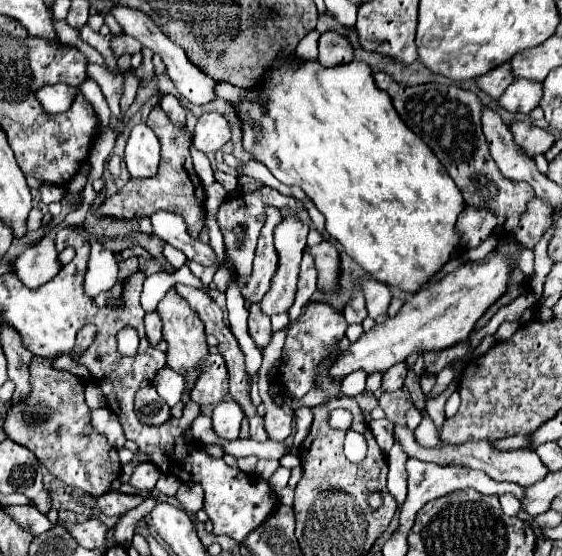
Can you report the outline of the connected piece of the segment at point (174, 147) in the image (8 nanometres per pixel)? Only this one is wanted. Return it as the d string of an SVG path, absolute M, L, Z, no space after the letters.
M152 108L148 126L156 132L160 144L162 144L162 160L158 174L152 178L132 178L128 184L110 198L104 200L104 204L98 208L96 216L102 218L114 218L114 220L140 220L150 218L152 212L166 210L176 212L184 218L188 234L198 236L204 228L204 188L200 184L196 170L194 169L190 152L188 152L188 136L174 128L174 124L168 120L168 116L162 112L162 108Z

